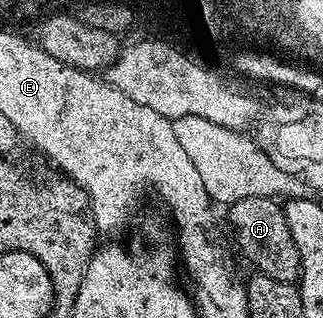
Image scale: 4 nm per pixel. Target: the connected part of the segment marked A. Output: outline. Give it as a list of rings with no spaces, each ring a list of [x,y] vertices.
[[[250,195],[230,204],[231,231],[239,251],[251,263],[256,263],[262,274],[277,281],[295,283],[299,277],[299,250],[293,245],[293,233],[289,233],[289,221],[283,207],[266,195]]]

